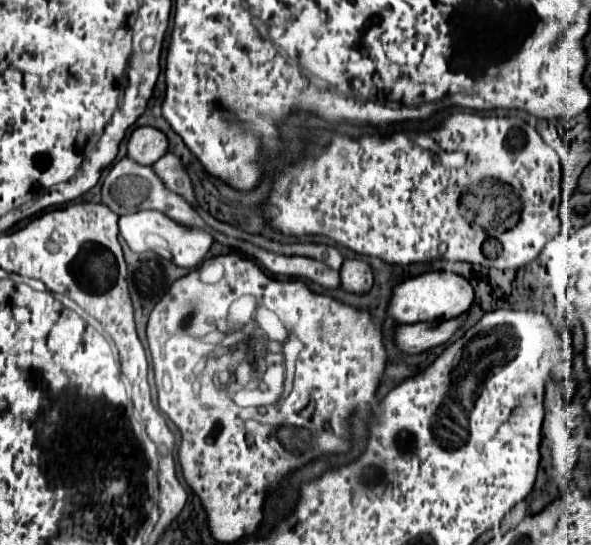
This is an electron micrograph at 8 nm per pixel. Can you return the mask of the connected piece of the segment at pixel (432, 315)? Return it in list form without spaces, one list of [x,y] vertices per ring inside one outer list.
[[[431,271],[419,277],[407,279],[399,283],[389,299],[387,315],[395,323],[419,323],[419,321],[449,321],[459,317],[473,303],[473,287],[467,279],[447,273],[447,271]]]

